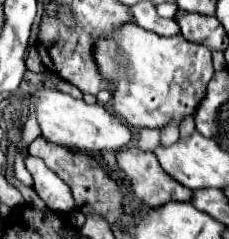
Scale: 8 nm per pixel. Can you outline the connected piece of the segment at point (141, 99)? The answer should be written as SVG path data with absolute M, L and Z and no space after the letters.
M133 22L121 24L109 36L99 36L99 40L93 46L93 60L95 60L103 80L111 84L111 88L109 88L111 112L133 128L161 130L169 122L181 122L183 116L195 112L195 106L199 104L199 98L203 98L207 82L213 76L211 50L207 46L187 40L183 34L175 34L175 36L167 36L167 38L157 36L153 32L143 30L141 26L137 26Z

